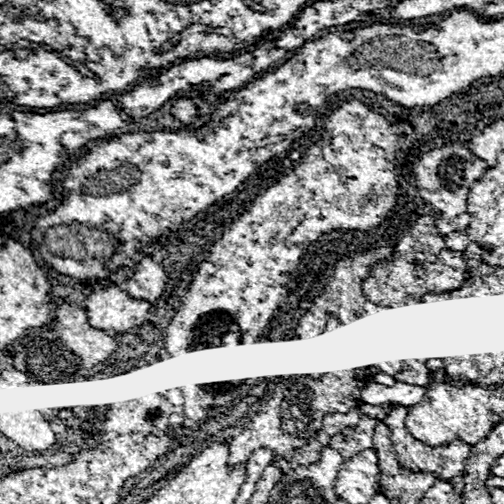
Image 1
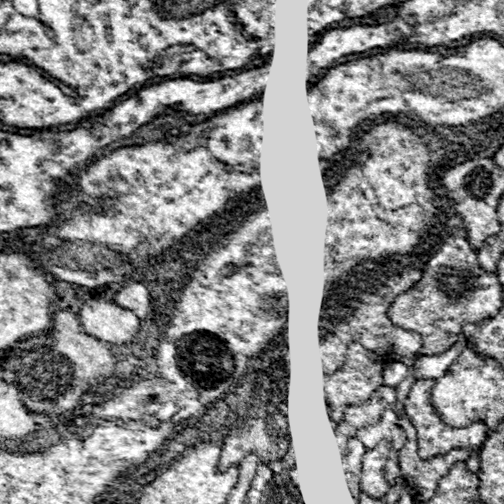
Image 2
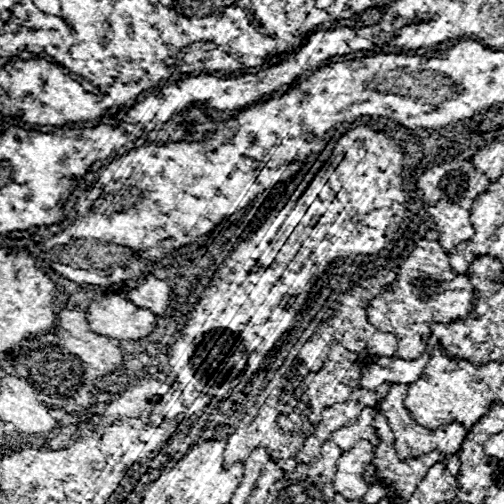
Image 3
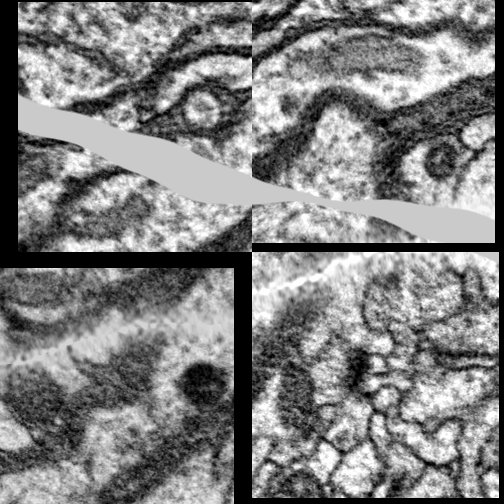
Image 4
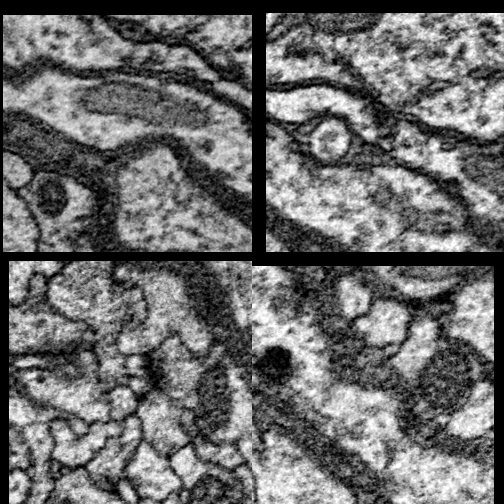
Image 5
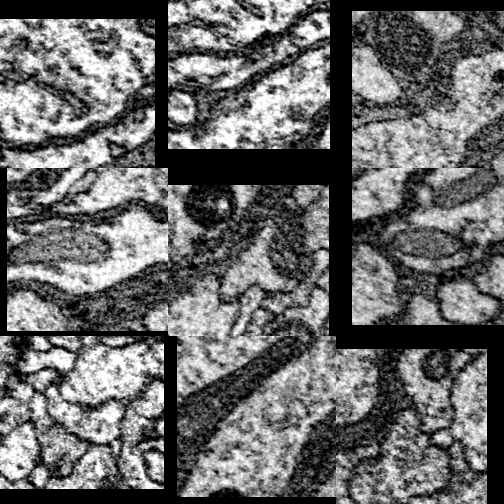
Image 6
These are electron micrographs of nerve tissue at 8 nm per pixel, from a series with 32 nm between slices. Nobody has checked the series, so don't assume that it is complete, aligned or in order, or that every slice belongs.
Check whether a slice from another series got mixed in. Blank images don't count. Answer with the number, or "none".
none

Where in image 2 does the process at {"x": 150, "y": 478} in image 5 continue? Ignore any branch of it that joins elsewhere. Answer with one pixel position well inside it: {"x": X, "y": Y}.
{"x": 373, "y": 481}

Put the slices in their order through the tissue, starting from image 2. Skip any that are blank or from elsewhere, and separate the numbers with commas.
2, 3, 1, 6, 4, 5

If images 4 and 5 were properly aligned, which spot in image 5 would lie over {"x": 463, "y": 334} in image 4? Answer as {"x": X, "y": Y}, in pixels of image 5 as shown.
{"x": 46, "y": 334}

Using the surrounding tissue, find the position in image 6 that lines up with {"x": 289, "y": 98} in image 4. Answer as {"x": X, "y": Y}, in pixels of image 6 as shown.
{"x": 294, "y": 108}

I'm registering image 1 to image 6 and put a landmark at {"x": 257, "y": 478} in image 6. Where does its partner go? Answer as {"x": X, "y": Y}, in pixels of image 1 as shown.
{"x": 245, "y": 298}

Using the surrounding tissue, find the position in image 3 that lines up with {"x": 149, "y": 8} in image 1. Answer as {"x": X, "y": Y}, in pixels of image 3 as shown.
{"x": 151, "y": 21}

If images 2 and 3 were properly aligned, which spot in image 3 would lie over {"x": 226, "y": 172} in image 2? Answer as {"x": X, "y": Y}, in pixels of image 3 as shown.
{"x": 255, "y": 168}

